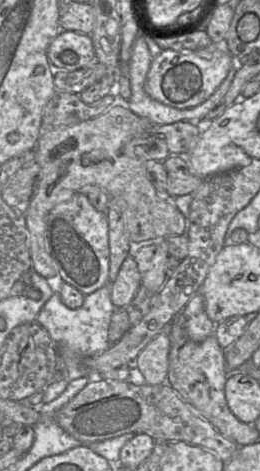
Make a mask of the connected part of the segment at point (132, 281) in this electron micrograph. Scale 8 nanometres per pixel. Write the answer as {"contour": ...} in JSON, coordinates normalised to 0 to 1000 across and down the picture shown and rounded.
{"contour":[[[496,541],[465,563],[431,601],[427,637],[442,654],[485,654],[542,607],[542,584],[512,541]]]}

